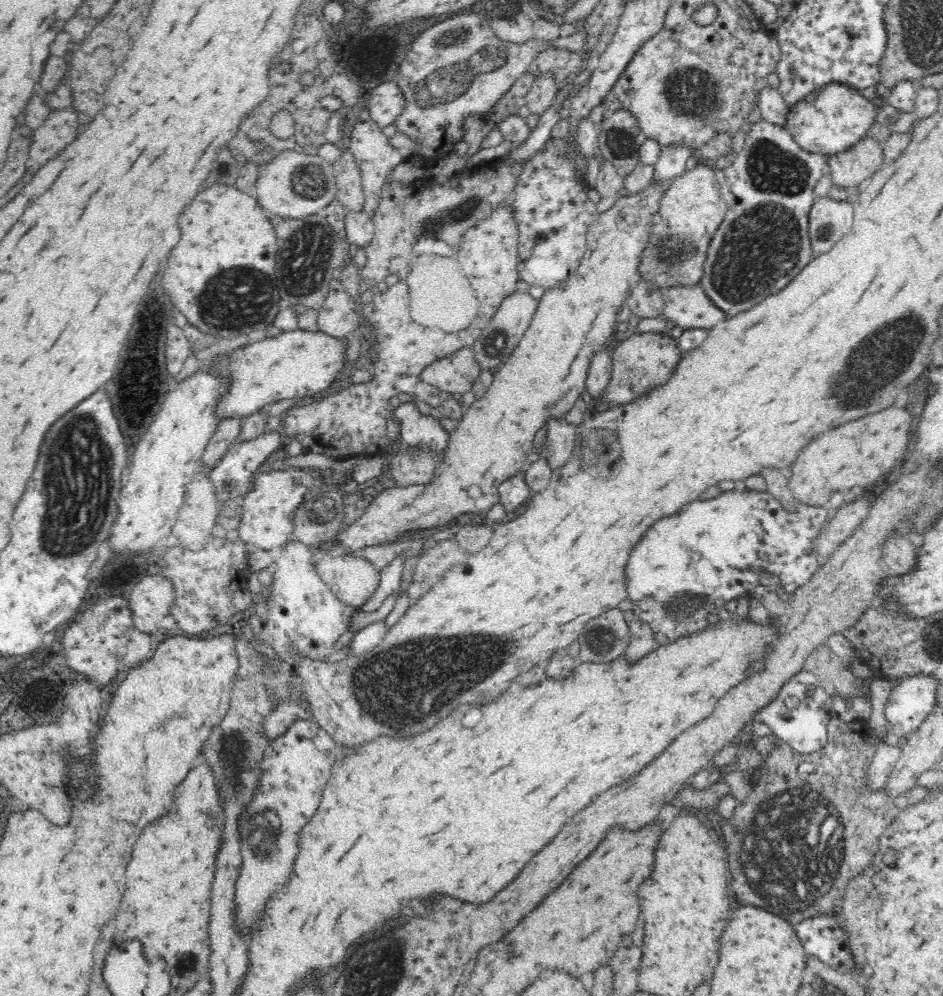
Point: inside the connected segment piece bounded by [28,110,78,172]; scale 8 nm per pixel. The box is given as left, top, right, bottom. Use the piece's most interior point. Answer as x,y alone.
50,138

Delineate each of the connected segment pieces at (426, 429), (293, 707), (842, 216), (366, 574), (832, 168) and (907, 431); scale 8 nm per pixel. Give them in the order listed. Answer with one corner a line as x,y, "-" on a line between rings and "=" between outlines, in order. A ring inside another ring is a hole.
410,401
398,405
394,414
400,426
399,438
403,448
415,446
441,456
448,444
449,433
438,419
420,413
=
284,701
262,718
263,735
272,740
283,735
288,727
301,718
312,718
312,711
303,702
=
815,197
809,210
809,240
814,252
828,252
834,243
848,233
848,226
854,220
853,204
847,200
831,199
828,197
=
330,546
316,555
314,568
320,578
328,585
328,588
344,604
349,607
356,607
358,610
376,592
376,588
380,584
380,570
365,559
364,556
342,553
=
866,136
851,148
826,158
827,176
836,186
853,190
883,166
883,143
=
890,406
872,416
864,416
824,432
812,440
794,462
794,478
790,478
794,498
800,504
823,507
832,492
848,490
852,486
871,486
872,482
882,485
886,481
884,474
890,472
898,460
902,460
910,444
912,422
914,420
908,408

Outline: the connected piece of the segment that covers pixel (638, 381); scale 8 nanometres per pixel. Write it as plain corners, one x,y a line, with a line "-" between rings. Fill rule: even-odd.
637,333
627,339
614,341
610,345
612,359
610,382
598,400
614,407
622,402
632,402
640,396
646,396
650,390
654,390
654,386
662,386
672,376
672,372
676,370
682,358
682,352
678,346
677,339
668,333

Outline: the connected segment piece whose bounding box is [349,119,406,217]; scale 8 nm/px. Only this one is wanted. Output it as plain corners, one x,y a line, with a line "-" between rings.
372,119
369,121
356,120
350,134
349,150
358,161
362,177
363,193
365,194
362,211
373,217
379,206
381,188
386,186
391,170
401,164
406,156
401,150
390,145
390,139
382,133
382,129

